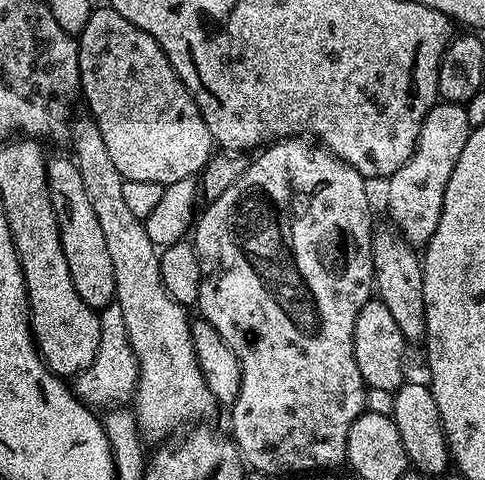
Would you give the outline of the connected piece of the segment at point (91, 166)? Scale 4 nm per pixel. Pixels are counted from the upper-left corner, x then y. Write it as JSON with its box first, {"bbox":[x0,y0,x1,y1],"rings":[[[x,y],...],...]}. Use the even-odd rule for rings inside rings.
{"bbox":[70,114,218,443],"rings":[[[91,114],[73,117],[70,127],[71,153],[82,172],[86,197],[94,204],[94,213],[106,239],[110,260],[114,263],[116,277],[115,305],[122,308],[126,320],[126,332],[134,348],[134,356],[140,365],[140,379],[134,395],[134,413],[145,439],[159,443],[175,435],[179,426],[208,420],[218,403],[206,388],[202,368],[194,352],[192,322],[189,311],[172,299],[162,284],[158,248],[146,236],[144,219],[134,216],[126,204],[122,184],[126,181],[114,168],[114,160],[98,132],[98,124]],[[173,433],[173,434],[172,434]],[[168,434],[168,435],[167,435]],[[160,438],[160,439],[159,439]]]}

